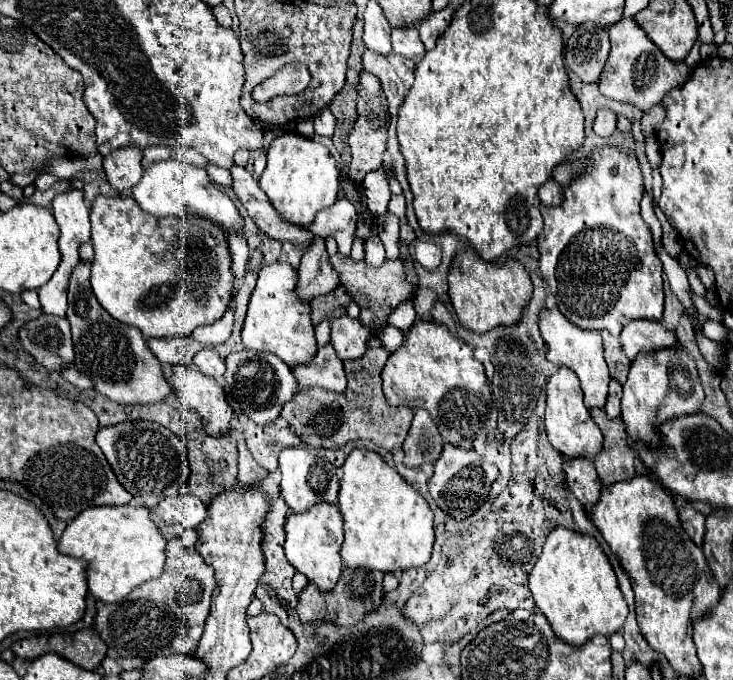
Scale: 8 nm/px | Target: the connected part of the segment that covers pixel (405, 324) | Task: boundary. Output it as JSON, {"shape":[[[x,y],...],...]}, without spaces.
{"shape":[[[405,300],[405,304],[399,304],[393,312],[391,312],[391,318],[389,318],[389,324],[407,332],[415,322],[415,310],[413,310],[413,302],[411,300]]]}

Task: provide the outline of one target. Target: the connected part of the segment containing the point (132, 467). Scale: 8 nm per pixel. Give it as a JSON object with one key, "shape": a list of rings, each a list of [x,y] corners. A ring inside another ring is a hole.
{"shape":[[[137,420],[101,428],[97,432],[97,444],[123,488],[139,498],[147,508],[155,508],[167,496],[177,496],[189,480],[187,448],[171,430],[163,428],[161,424]]]}

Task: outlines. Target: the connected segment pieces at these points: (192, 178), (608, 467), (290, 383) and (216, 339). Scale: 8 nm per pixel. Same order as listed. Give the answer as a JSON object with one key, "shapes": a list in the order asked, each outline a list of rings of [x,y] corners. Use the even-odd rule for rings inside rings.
{"shapes":[[[[175,158],[153,162],[143,168],[143,176],[137,186],[131,190],[133,198],[139,202],[139,206],[153,214],[153,216],[177,216],[177,214],[191,214],[191,216],[205,216],[223,230],[235,228],[237,232],[243,228],[243,218],[237,212],[237,206],[231,202],[229,196],[225,196],[221,190],[217,190],[215,184],[211,184],[205,170],[195,168],[191,164],[179,162]]],[[[591,410],[595,424],[603,432],[603,450],[593,458],[597,474],[603,484],[615,484],[621,480],[629,480],[635,474],[635,458],[637,452],[629,446],[625,424],[621,416],[607,418],[605,410]]],[[[241,350],[227,356],[225,372],[225,394],[227,402],[237,414],[245,414],[255,424],[271,424],[279,414],[285,402],[297,394],[297,380],[291,368],[279,358],[259,358],[259,352]]],[[[233,302],[229,306],[229,310],[225,312],[225,316],[221,320],[217,320],[211,326],[201,326],[193,332],[193,338],[197,342],[201,342],[203,346],[217,346],[221,342],[225,342],[231,336],[233,330]]]]}

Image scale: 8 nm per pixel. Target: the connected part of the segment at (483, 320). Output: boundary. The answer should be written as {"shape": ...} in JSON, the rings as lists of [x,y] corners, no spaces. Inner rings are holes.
{"shape":[[[463,244],[457,250],[449,268],[449,296],[459,322],[479,334],[499,324],[515,324],[521,318],[525,302],[529,302],[531,290],[531,278],[521,262],[513,258],[505,258],[503,262],[487,262],[469,244]]]}

